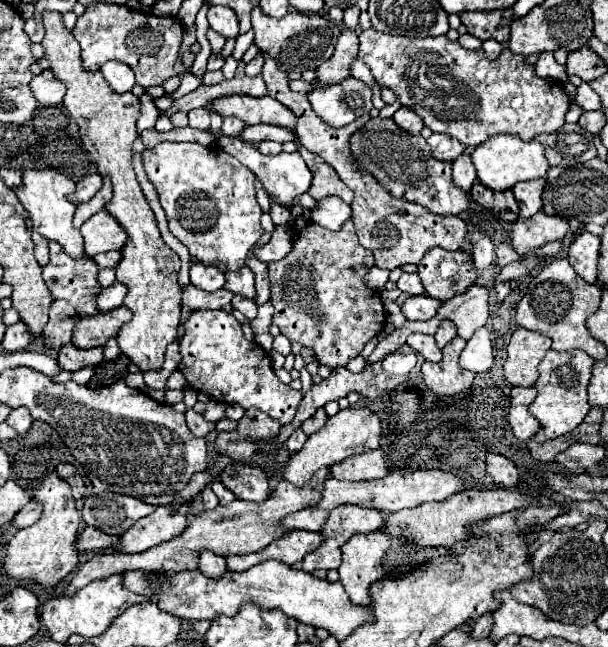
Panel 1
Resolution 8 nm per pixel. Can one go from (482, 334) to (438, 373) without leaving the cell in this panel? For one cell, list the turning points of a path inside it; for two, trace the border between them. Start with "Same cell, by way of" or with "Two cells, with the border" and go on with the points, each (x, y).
Two cells, with the border (467, 341), (464, 351), (461, 353), (459, 363), (461, 363), (465, 369), (468, 369), (470, 370), (470, 372), (475, 373)

